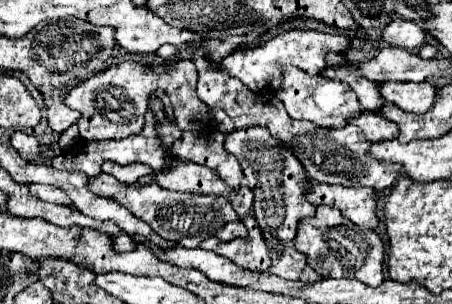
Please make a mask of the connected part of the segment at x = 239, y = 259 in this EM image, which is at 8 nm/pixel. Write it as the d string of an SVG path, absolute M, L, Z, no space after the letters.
M254 225L254 231L250 231L248 239L234 239L234 241L220 241L220 239L204 239L200 243L202 249L214 251L222 257L228 257L230 261L238 263L240 267L246 267L250 271L266 271L270 267L270 251L260 237L258 225Z

